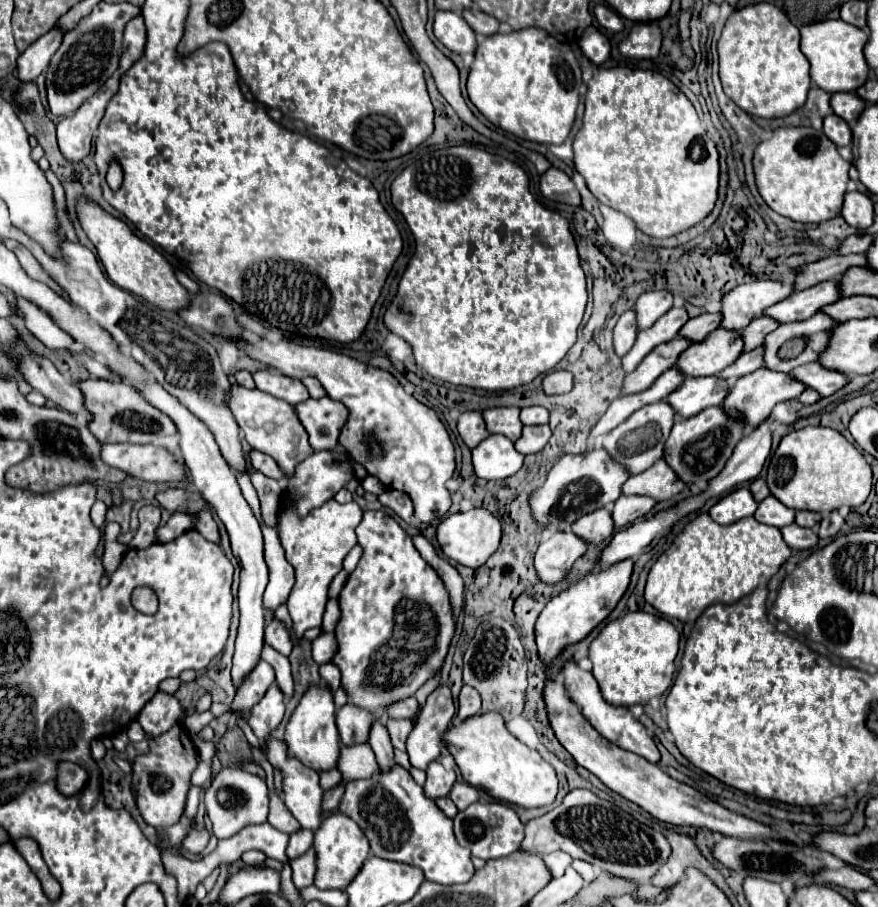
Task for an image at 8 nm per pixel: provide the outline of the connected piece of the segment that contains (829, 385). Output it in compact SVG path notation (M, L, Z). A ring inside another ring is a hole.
M818 361L796 367L796 371L792 371L792 375L796 379L802 379L802 383L806 383L806 387L816 389L822 397L834 395L838 389L846 387L846 383L850 381L844 373L834 371L834 369L826 369Z

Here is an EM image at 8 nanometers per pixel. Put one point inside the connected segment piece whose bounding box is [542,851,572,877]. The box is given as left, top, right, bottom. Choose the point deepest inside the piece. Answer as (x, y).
(557, 860)

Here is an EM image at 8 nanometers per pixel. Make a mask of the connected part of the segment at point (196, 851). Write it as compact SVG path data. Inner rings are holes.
M192 827L190 835L184 839L182 847L184 847L188 853L192 853L192 855L200 855L200 853L204 851L204 847L208 845L208 839L210 839L210 835L208 835L206 829L198 831L196 827Z

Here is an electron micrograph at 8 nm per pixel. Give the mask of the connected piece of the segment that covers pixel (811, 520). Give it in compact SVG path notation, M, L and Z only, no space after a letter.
M796 511L796 523L800 527L810 527L810 529L816 529L818 523L820 523L822 515L820 513L814 513L814 511Z

